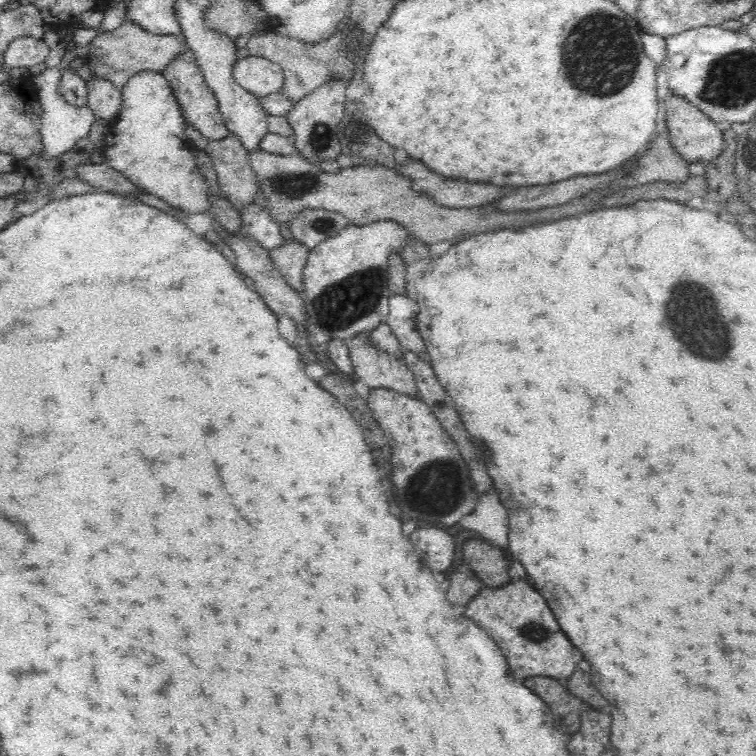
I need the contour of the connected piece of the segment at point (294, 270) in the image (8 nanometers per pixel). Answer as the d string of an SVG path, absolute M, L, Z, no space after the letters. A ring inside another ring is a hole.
M286 240L282 246L269 252L276 269L282 273L286 283L300 296L304 294L302 292L302 288L304 288L302 278L308 254L309 249L297 240Z

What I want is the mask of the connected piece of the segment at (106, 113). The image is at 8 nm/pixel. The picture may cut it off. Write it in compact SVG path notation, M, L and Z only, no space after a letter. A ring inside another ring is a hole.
M92 77L86 82L87 105L98 118L112 118L121 108L123 91L106 78Z

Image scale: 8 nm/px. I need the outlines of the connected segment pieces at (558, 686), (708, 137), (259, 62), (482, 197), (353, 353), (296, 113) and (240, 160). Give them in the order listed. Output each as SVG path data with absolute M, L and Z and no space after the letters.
M536 676L525 679L526 686L550 707L553 716L566 724L566 732L574 734L581 726L580 699L567 690L563 681Z
M670 95L664 98L665 120L663 127L666 128L671 146L682 158L689 163L701 162L707 164L714 160L724 148L724 133L714 121L696 108L684 97Z
M252 54L232 64L232 77L257 97L278 92L284 84L284 71L279 64Z
M411 158L402 159L394 167L400 176L410 179L410 187L414 191L428 196L436 205L448 208L480 207L504 196L502 188L494 184L480 186L472 182L444 178Z
M370 332L352 337L348 345L356 379L371 388L386 388L418 397L415 375L399 360L372 345L368 345Z
M344 79L328 81L298 101L286 114L293 131L291 140L294 151L312 165L320 164L324 160L336 160L338 154L345 151L338 137L338 124L345 114L346 88Z
M234 134L222 140L210 141L202 150L212 159L220 194L242 215L243 210L254 203L259 190L249 161L249 152Z

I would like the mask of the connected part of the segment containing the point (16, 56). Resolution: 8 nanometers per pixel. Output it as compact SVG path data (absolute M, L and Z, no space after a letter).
M28 35L16 37L3 54L4 64L8 68L31 67L44 63L49 52L50 46L43 38Z

